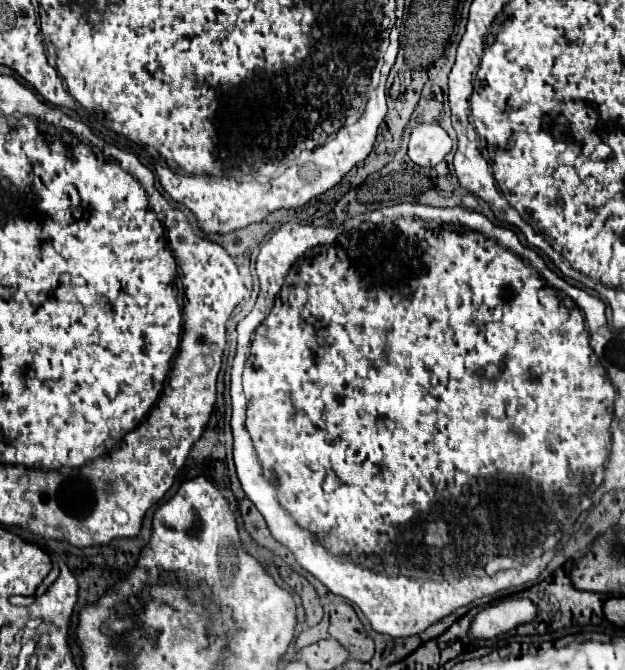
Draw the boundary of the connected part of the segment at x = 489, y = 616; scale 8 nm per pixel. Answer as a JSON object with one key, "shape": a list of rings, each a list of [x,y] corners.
{"shape":[[[503,598],[477,612],[469,626],[469,638],[489,640],[511,628],[533,622],[537,618],[537,604],[529,598]]]}

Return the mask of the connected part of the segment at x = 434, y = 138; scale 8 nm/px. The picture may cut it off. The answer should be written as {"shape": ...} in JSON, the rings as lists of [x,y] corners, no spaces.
{"shape":[[[417,124],[409,140],[409,158],[417,166],[437,166],[451,152],[451,138],[439,124]]]}

